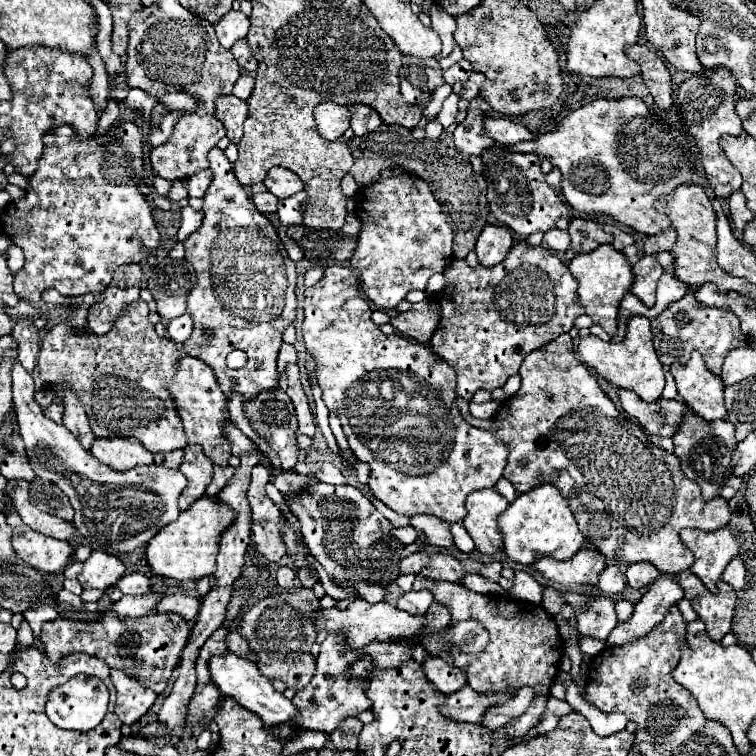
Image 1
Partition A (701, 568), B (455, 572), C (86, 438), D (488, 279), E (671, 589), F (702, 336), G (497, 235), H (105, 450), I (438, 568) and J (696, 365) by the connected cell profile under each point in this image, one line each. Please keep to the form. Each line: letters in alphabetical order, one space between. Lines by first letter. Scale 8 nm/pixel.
A
B I
C
D
E
F
G
H
J

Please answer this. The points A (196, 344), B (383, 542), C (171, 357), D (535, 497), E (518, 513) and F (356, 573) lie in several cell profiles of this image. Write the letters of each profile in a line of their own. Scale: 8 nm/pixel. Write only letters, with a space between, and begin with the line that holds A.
A
B F
C
D E

